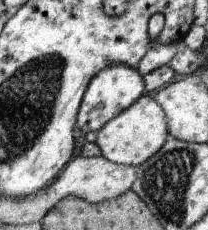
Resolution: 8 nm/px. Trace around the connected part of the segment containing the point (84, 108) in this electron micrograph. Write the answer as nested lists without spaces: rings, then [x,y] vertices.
[[[125,64],[106,66],[96,77],[92,78],[91,84],[84,94],[77,126],[85,133],[99,132],[109,121],[117,118],[129,106],[135,105],[137,99],[143,96],[143,92],[145,92],[143,76],[137,72],[137,68],[129,68]]]

